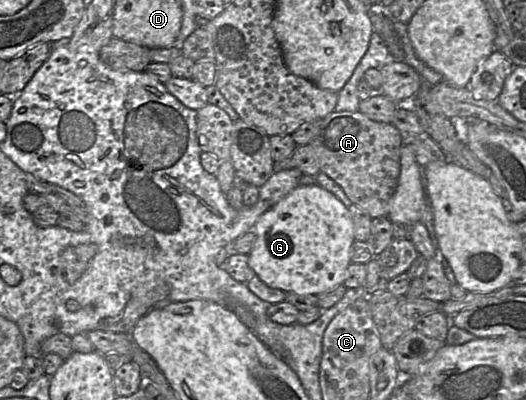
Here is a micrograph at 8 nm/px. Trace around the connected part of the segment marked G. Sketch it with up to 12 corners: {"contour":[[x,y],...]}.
{"contour":[[297,186],[254,225],[249,266],[267,286],[344,285],[349,209]]}

